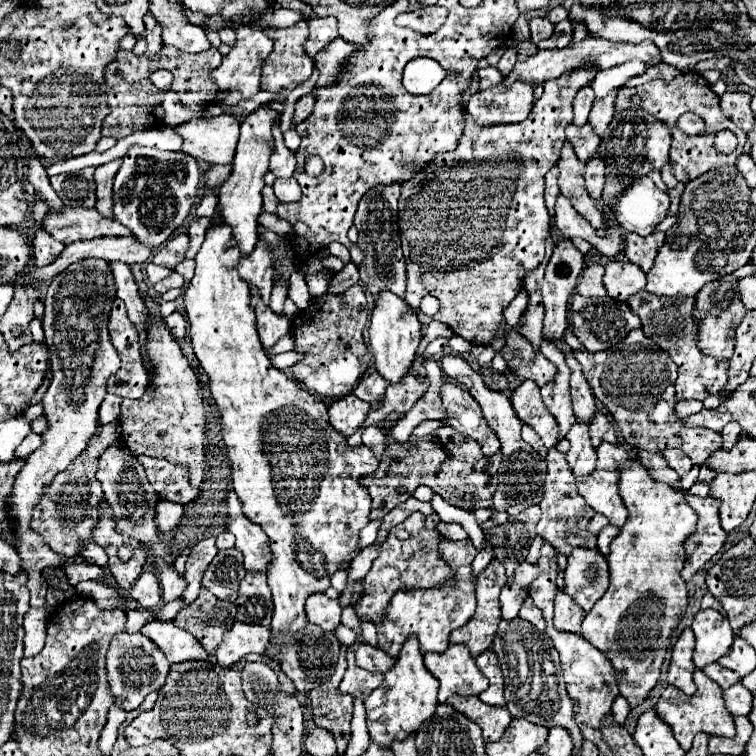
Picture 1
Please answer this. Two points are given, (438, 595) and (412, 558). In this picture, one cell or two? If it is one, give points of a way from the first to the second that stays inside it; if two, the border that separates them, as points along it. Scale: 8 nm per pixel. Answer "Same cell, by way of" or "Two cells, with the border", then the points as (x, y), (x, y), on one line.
Two cells, with the border (385, 615), (387, 604), (389, 604), (399, 588), (432, 588), (452, 578), (453, 571), (441, 558), (438, 551), (438, 543), (440, 537), (442, 537)

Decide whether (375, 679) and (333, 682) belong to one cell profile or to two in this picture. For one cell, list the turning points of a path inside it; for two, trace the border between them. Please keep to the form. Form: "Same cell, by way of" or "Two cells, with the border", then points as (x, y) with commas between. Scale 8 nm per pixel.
Two cells, with the border (349, 648), (346, 653), (348, 666), (340, 681), (339, 690), (354, 696), (355, 700)

